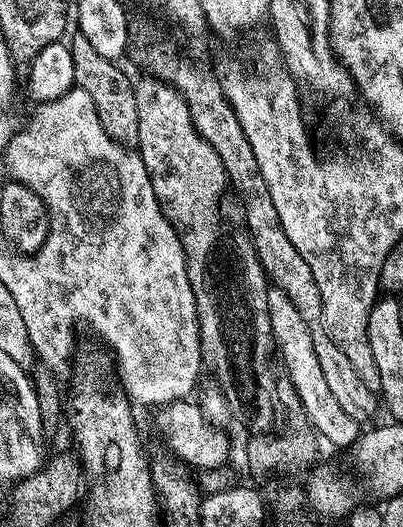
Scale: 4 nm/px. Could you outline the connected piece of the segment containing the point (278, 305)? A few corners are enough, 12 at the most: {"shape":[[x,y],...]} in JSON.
{"shape":[[284,291],[268,316],[310,425],[349,449],[362,433],[332,397],[310,325]]}

